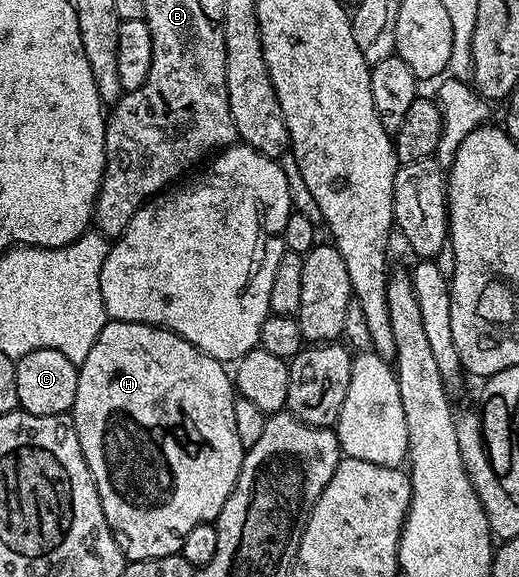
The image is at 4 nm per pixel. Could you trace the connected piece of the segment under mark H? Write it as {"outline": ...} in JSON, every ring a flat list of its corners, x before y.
{"outline":[[112,319,106,320,103,331,99,331,99,339,95,339,95,347,87,351,87,359,78,368,75,403,71,410,73,426,83,447,83,459,87,459,87,467,95,479,95,487,103,503,103,515,114,533,123,538,125,556,129,561,146,561,180,554,183,539,187,539,187,534,192,528,216,522,223,511,223,503,227,503,239,479,239,471,243,467,246,451,243,443,239,443,239,431,235,431,235,403,237,402,235,381,230,370,228,373,225,369,228,368,222,362,199,351,191,343,187,343,187,339,175,335,170,329,160,329,158,325]]}

